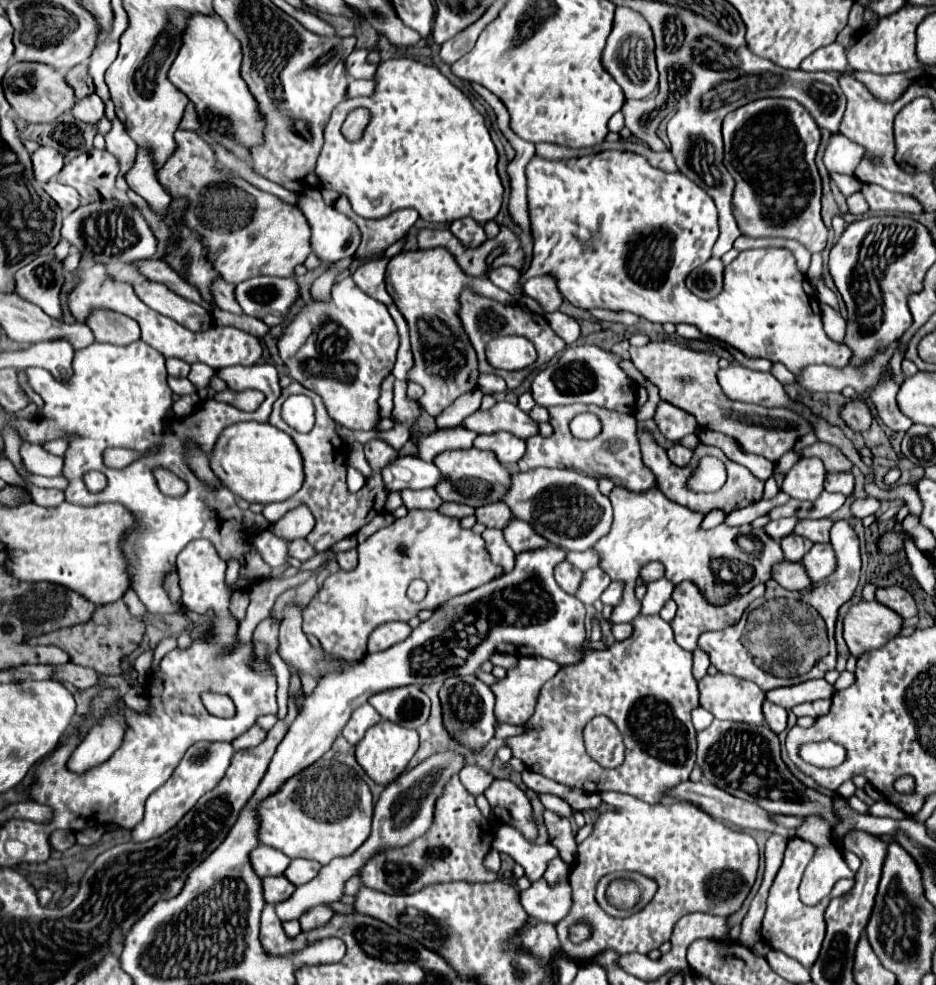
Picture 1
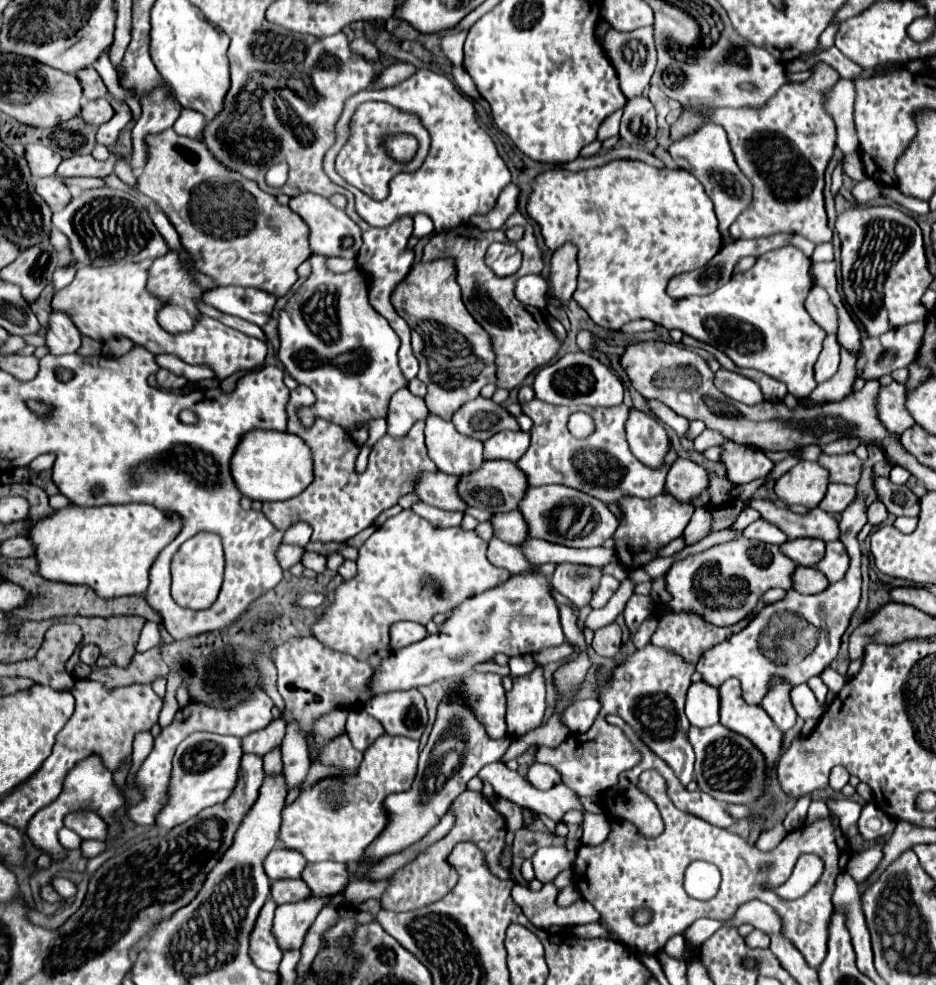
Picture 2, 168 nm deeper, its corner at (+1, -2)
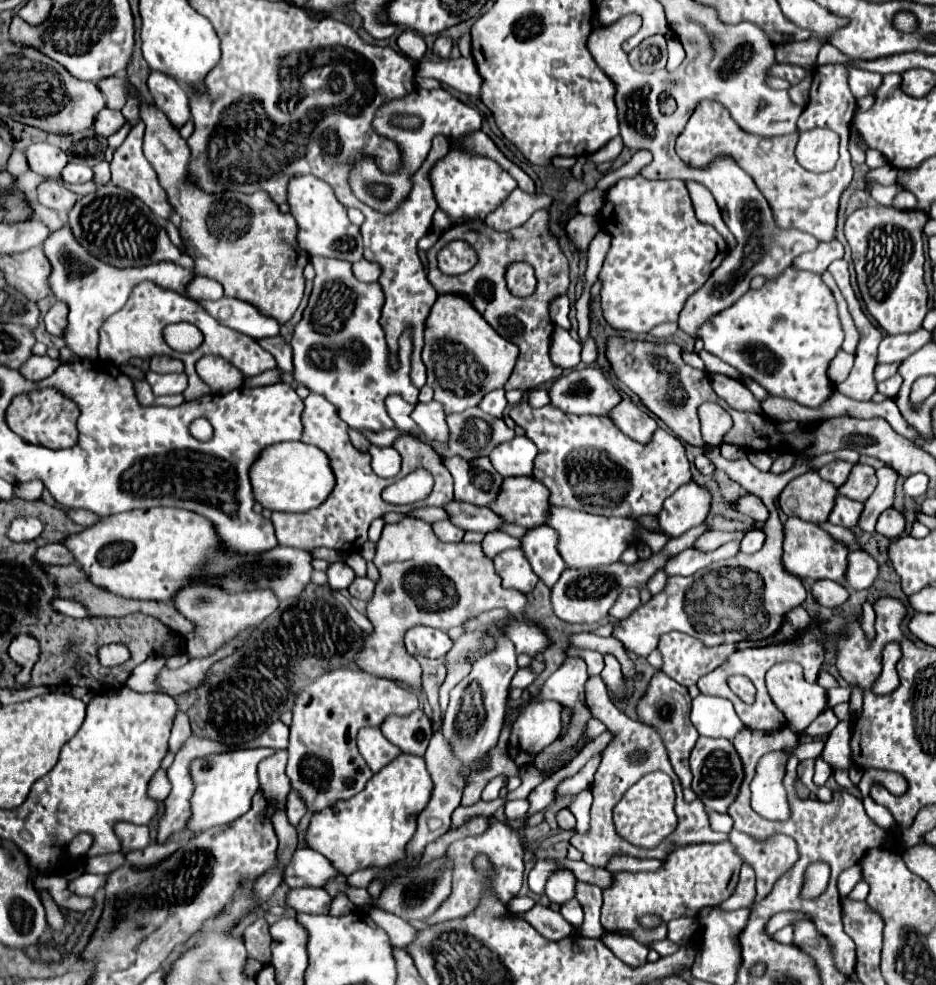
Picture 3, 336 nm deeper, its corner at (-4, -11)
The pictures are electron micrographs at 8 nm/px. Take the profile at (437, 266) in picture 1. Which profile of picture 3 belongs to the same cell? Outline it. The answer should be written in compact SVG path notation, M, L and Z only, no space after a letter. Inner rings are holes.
M439 294L437 300L433 302L433 308L425 320L425 346L423 346L423 364L427 368L427 386L435 390L435 400L443 404L445 414L455 414L463 412L467 408L473 408L481 402L481 398L495 390L503 388L505 382L509 380L515 360L517 360L517 346L501 338L485 320L483 316L477 314L477 310L465 300L463 296L457 294Z

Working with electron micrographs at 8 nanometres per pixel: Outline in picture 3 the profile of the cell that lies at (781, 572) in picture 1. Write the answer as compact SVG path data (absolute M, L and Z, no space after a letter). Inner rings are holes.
M817 580L817 582L813 582L811 594L821 606L827 606L827 608L841 606L849 596L849 592L841 584L837 584L833 580Z

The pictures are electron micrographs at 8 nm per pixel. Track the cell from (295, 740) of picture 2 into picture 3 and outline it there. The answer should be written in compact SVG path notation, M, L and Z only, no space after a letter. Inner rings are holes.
M291 788L289 792L289 804L287 804L287 818L293 826L297 826L297 822L303 818L303 814L307 812L307 806L305 806L305 800L301 798L301 794Z

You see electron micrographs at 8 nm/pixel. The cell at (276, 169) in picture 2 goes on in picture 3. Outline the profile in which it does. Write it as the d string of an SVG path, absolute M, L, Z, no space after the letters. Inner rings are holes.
M297 176L289 182L289 206L291 214L299 224L299 246L309 252L309 256L337 258L345 262L357 262L363 258L363 238L357 226L347 218L347 208L339 204L333 196L329 184L315 176Z

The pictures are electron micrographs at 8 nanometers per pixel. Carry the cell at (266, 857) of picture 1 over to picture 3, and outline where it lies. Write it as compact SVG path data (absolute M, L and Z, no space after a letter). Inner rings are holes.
M297 848L289 866L283 872L283 882L289 888L301 886L323 886L329 878L339 872L329 864L325 856L311 848Z

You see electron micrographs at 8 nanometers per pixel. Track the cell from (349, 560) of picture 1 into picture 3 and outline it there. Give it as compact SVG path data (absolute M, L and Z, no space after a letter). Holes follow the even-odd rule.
M357 578L357 580L353 580L353 586L349 586L349 594L359 598L359 600L369 600L373 594L373 588L375 588L373 580Z

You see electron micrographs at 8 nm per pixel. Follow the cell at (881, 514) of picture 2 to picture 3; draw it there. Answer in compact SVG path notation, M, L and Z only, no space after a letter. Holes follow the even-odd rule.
M895 508L885 510L885 512L879 516L879 520L877 520L877 532L883 534L883 536L887 536L887 538L891 538L891 540L897 538L897 536L901 536L903 530L905 530L903 514L897 512Z

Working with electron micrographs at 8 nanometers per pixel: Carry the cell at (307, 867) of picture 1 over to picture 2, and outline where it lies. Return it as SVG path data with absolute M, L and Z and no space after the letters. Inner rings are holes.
M322 861L308 865L302 873L302 879L308 883L316 897L334 897L348 887L350 873L346 863Z

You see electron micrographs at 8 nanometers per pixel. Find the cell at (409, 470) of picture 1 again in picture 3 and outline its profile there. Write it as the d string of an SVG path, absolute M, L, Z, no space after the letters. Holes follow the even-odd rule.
M451 500L443 508L449 514L449 520L461 530L475 530L487 534L499 530L499 526L503 524L503 520L489 508L477 508L475 504L461 504L461 500Z

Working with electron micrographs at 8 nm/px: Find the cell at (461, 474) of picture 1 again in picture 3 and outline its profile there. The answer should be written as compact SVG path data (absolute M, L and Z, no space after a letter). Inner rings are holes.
M533 476L503 478L501 492L497 494L497 500L493 500L491 510L505 522L513 522L523 528L545 524L549 490Z

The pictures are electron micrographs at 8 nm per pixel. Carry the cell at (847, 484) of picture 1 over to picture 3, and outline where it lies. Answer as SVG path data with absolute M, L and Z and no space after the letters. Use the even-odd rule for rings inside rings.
M837 496L835 498L835 508L833 512L829 514L829 522L831 524L837 524L837 526L845 526L845 528L853 528L861 516L861 510L863 510L863 504L861 502L855 502L855 500L849 500L845 496Z

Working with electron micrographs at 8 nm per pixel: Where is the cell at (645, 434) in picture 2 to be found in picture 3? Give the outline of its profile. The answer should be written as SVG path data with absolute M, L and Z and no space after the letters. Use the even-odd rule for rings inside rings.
M629 398L621 400L613 410L611 410L611 420L615 422L615 426L629 436L631 440L637 440L641 444L649 442L653 438L653 432L659 428L657 422L645 414L643 410L639 410Z

